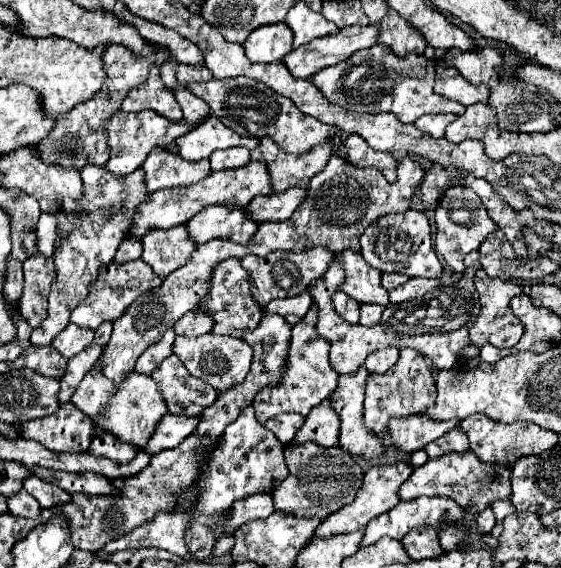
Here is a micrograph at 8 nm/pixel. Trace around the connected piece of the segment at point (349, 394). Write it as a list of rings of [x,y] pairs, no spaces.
[[[360,365],[358,371],[354,371],[354,373],[338,375],[338,387],[330,393],[328,399],[330,399],[332,409],[340,417],[340,447],[352,455],[362,455],[364,459],[378,459],[384,453],[384,447],[382,447],[380,439],[364,427],[364,421],[362,421],[362,401],[364,401],[366,377],[368,377],[366,365]]]

